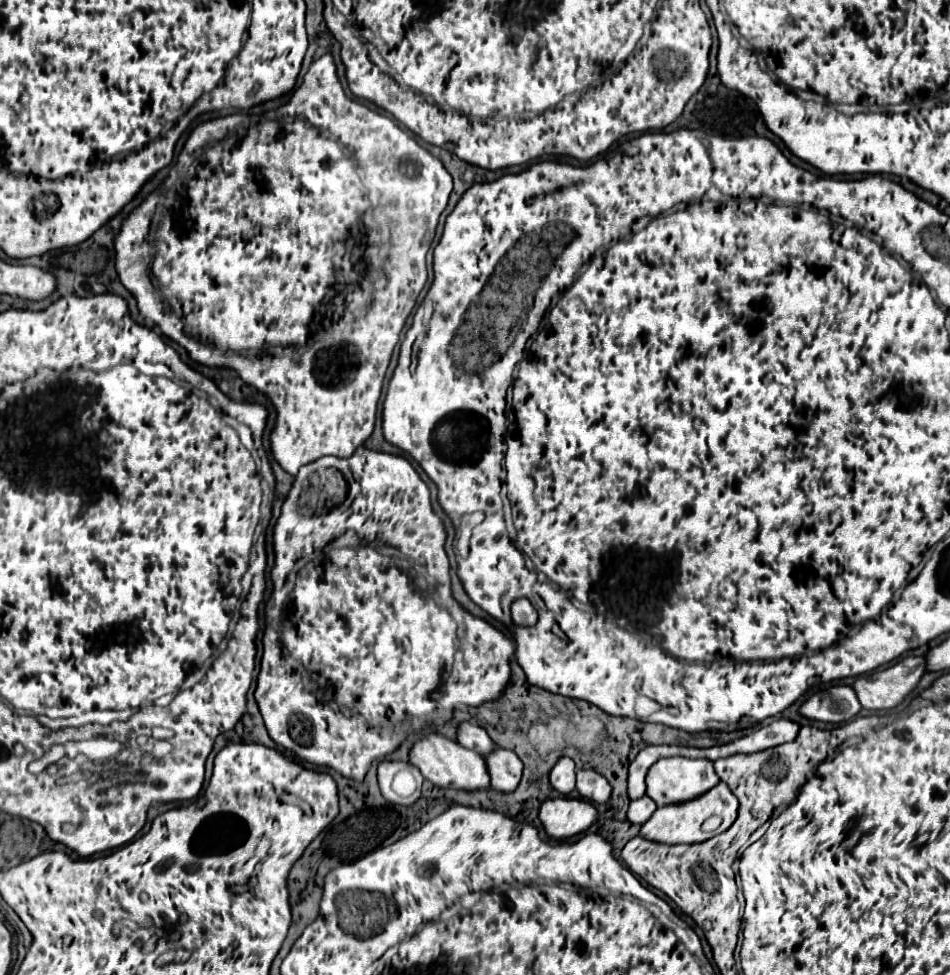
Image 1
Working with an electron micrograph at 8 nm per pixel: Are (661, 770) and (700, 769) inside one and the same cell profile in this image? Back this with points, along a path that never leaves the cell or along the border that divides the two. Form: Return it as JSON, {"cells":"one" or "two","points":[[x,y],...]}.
{"cells":"one","points":[[680,769]]}

